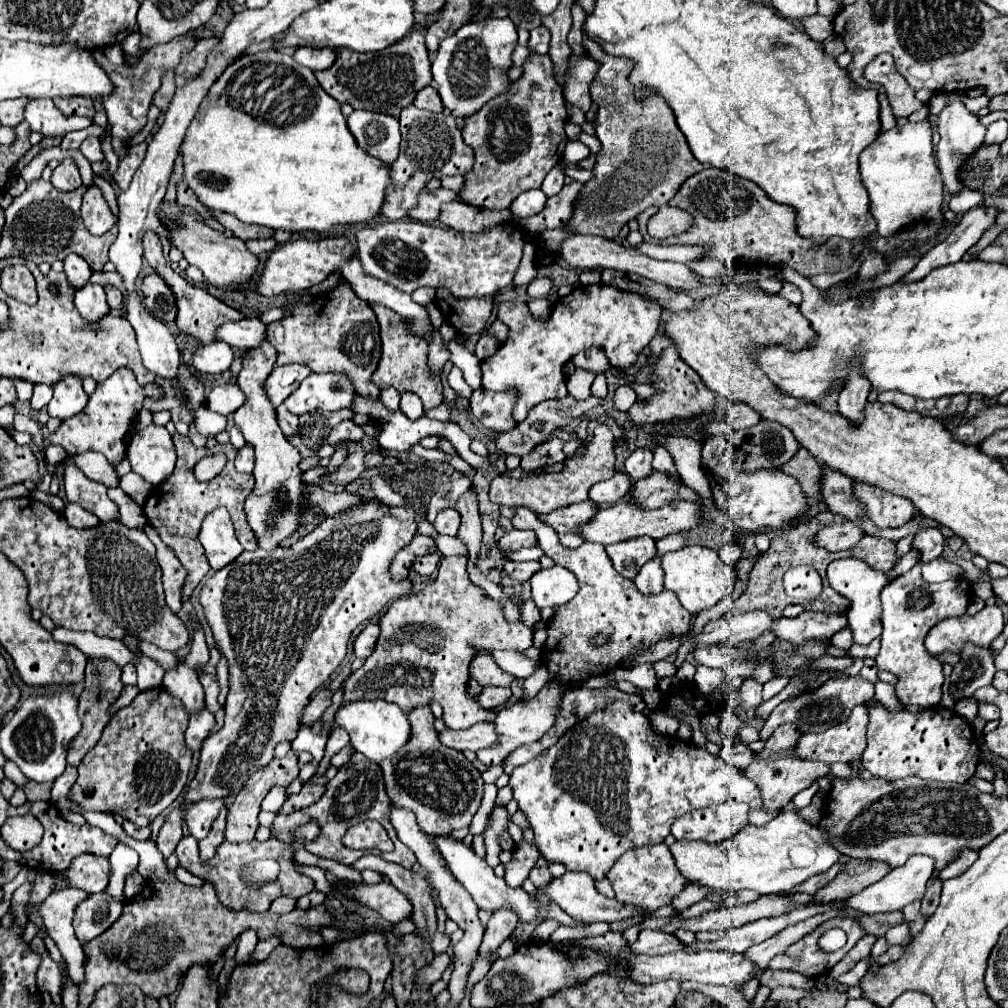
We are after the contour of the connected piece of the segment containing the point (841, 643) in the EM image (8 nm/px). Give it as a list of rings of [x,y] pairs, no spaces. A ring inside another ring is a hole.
[[[846,627],[846,629],[842,629],[840,633],[836,633],[834,637],[832,637],[832,645],[836,645],[838,649],[850,649],[854,643],[852,643],[852,633],[850,633],[850,629]]]

